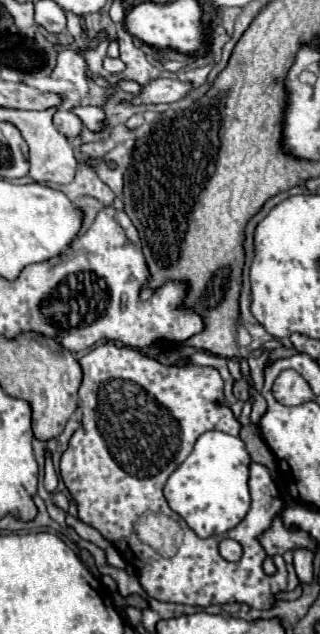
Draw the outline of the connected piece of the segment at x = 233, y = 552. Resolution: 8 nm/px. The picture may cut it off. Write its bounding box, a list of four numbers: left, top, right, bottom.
[219,538,242,562]

